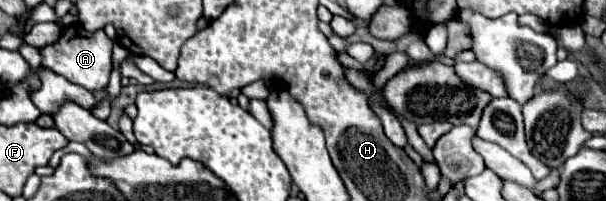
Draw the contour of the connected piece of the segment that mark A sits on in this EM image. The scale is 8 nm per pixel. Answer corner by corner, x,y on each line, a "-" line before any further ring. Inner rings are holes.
70,25
62,31
62,37
56,43
50,43
42,49
42,63
44,67
56,71
58,75
66,77
72,83
78,83
86,89
104,89
108,85
110,73
112,73
112,39
102,31
84,31
78,29
78,25

